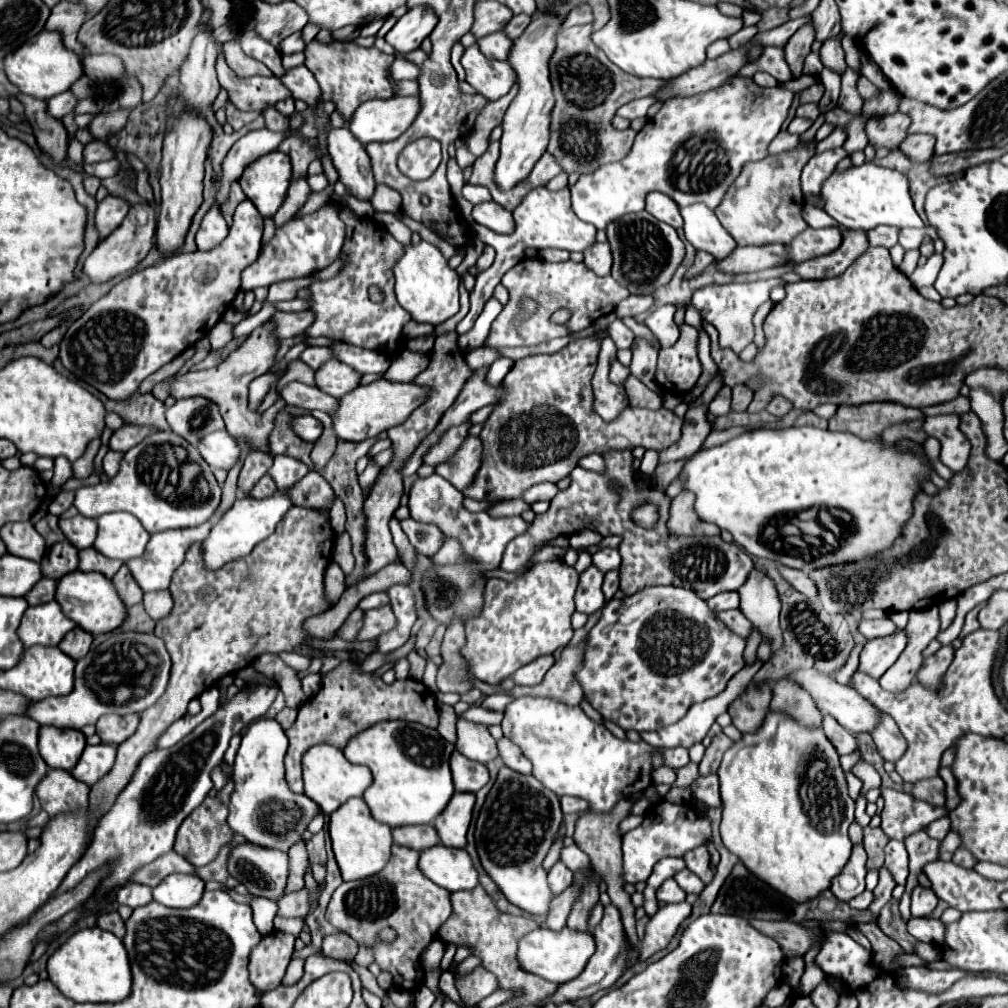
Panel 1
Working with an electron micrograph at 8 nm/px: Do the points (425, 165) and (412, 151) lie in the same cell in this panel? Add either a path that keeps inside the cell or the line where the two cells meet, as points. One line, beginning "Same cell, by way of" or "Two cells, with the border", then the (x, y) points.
Same cell, by way of (420, 159)

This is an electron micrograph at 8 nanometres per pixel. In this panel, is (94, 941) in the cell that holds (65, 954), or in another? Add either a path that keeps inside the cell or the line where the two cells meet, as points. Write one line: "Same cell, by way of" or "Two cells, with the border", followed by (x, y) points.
Same cell, by way of (64, 949)

